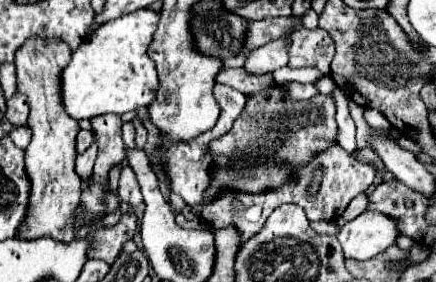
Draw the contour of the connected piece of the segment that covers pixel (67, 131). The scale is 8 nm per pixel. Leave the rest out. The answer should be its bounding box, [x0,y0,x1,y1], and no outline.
[17,39,81,243]

